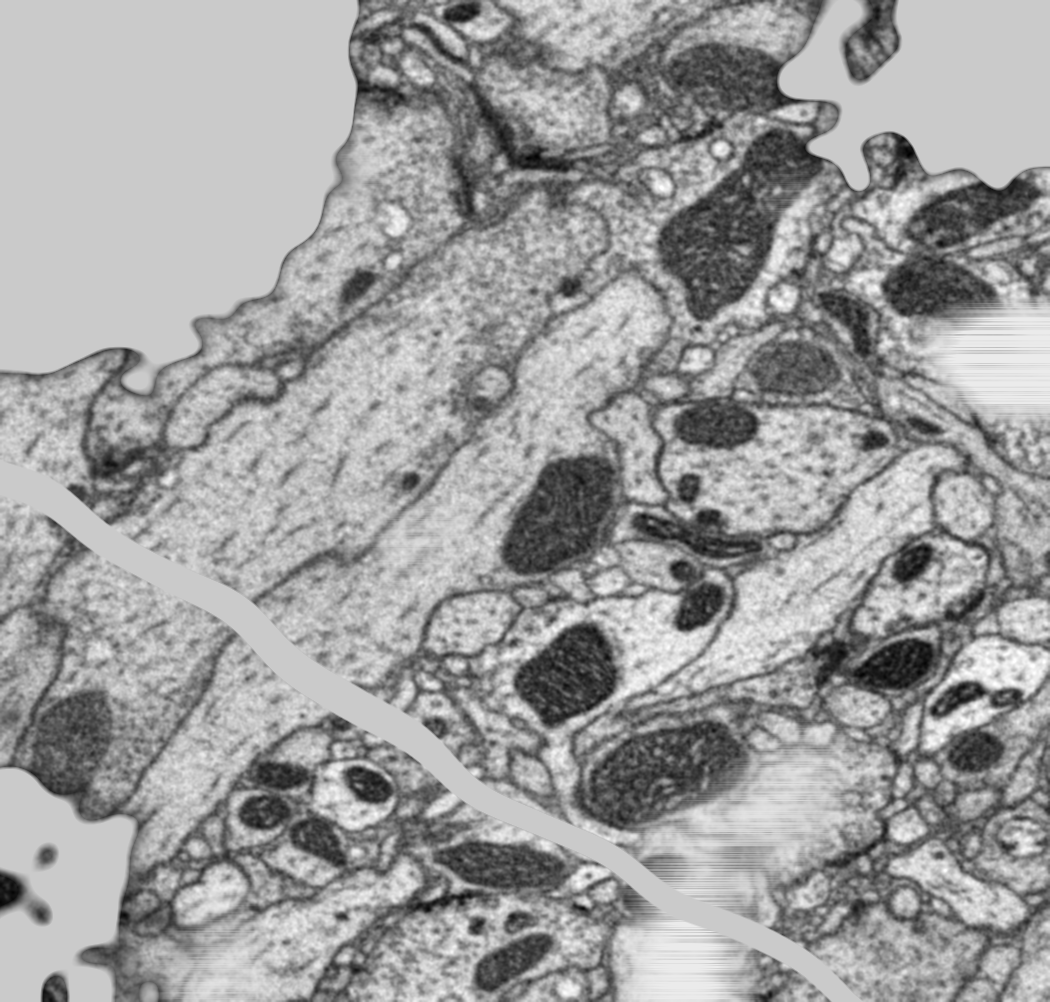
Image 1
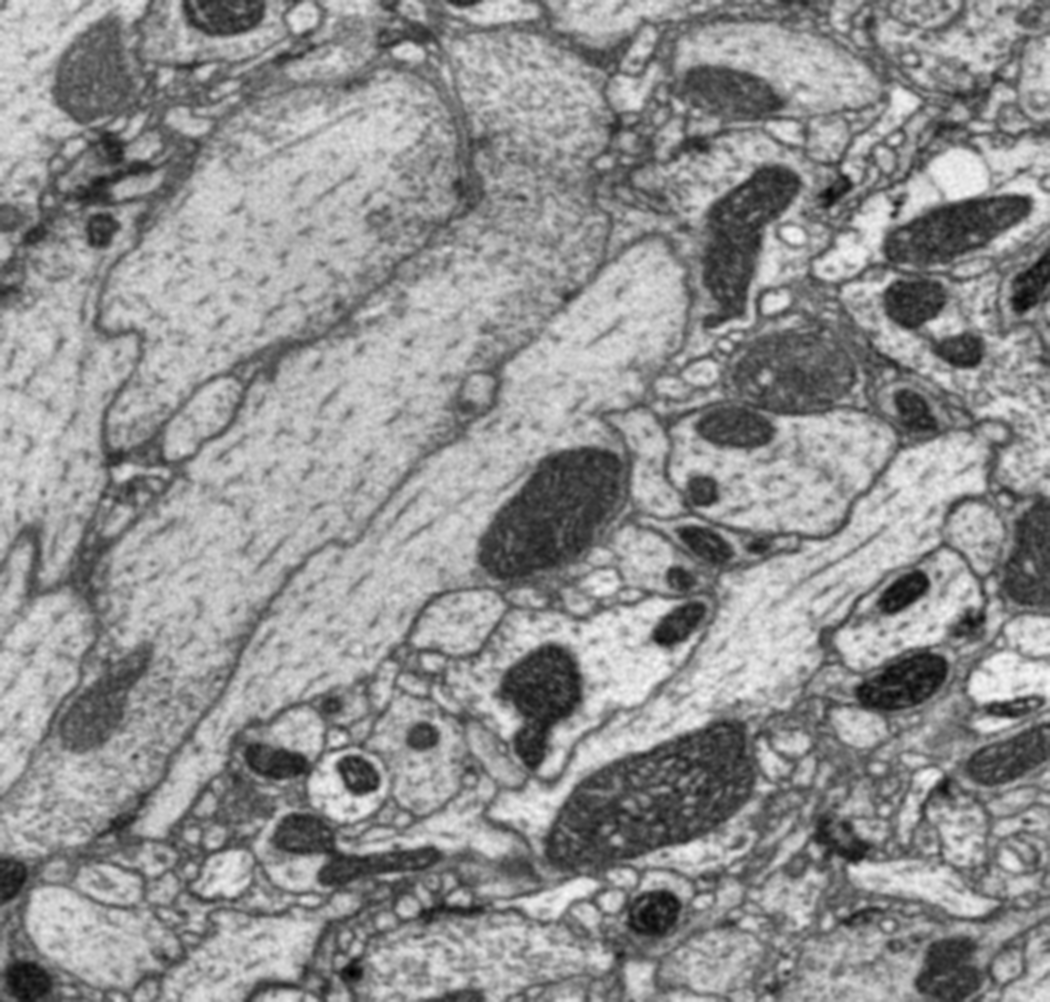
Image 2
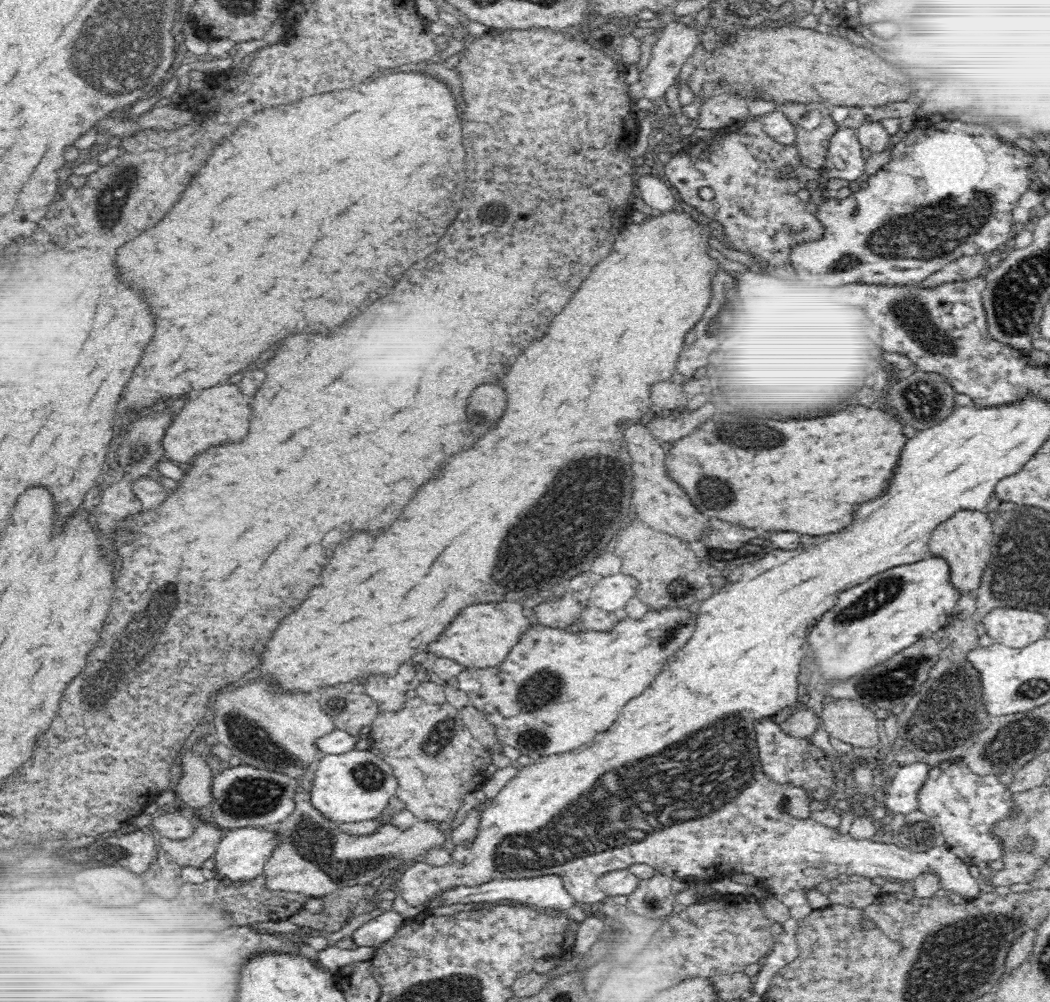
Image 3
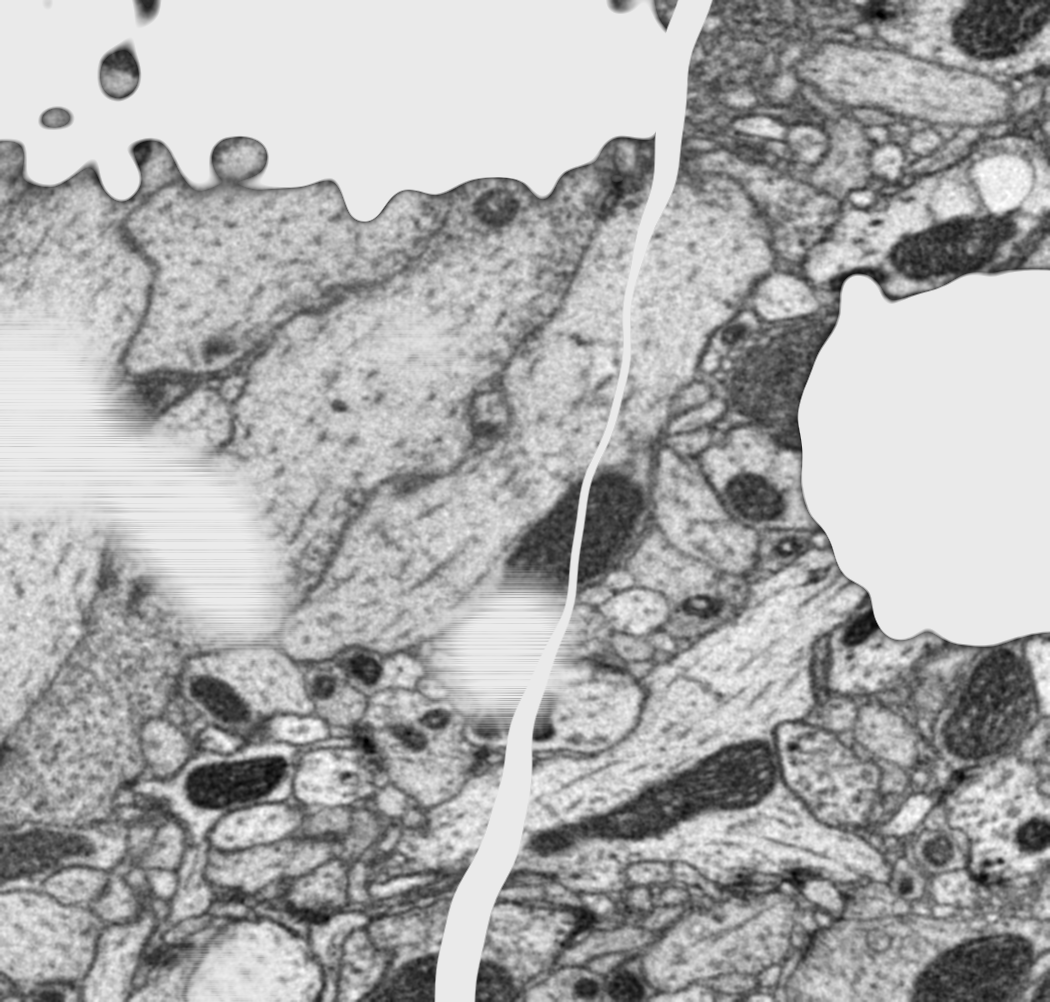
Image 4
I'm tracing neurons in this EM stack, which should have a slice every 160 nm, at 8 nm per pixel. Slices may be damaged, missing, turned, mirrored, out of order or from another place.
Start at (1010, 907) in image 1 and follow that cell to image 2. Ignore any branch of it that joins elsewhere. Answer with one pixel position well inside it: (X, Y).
(929, 879)

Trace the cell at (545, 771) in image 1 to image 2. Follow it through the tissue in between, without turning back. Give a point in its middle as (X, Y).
(482, 746)

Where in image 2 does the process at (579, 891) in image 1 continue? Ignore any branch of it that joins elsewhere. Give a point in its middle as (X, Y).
(549, 905)

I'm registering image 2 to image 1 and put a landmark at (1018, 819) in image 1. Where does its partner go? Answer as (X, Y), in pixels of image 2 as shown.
(1016, 835)

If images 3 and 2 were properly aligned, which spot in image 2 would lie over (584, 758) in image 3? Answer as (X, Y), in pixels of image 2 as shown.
(576, 764)

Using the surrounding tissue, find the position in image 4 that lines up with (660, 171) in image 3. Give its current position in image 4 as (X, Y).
(635, 164)

